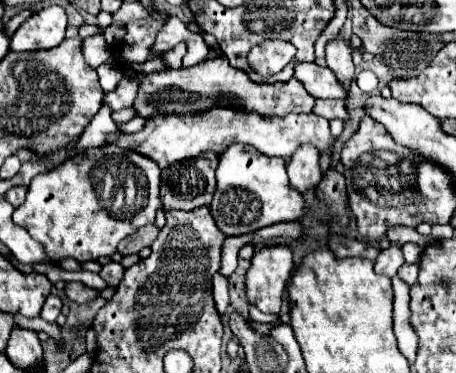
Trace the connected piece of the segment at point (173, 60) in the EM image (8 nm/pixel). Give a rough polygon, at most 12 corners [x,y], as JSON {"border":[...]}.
{"border":[[178,44],[174,50],[162,54],[168,68],[182,68],[182,56],[186,44]]}

